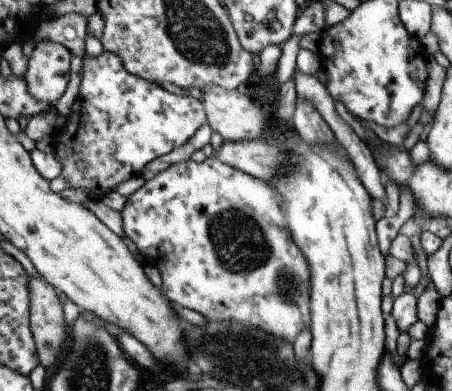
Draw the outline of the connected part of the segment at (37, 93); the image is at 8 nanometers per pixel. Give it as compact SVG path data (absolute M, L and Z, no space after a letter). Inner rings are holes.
M50 39L37 41L25 75L29 92L37 100L54 105L64 95L70 83L72 56L62 43Z

